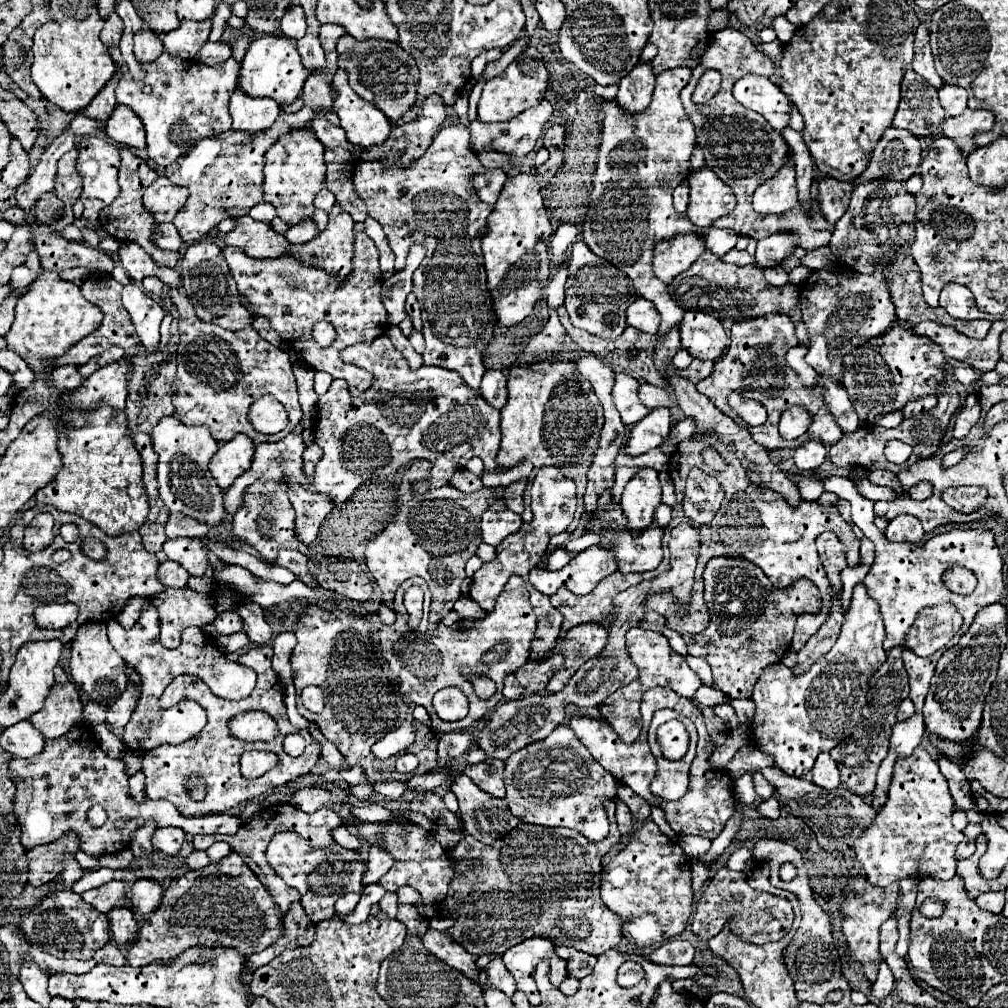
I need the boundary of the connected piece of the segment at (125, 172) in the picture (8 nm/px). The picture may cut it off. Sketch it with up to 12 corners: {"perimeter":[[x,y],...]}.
{"perimeter":[[121,150],[121,194],[99,214],[117,240],[137,242],[159,266],[179,258],[153,242],[157,226],[143,206],[155,182],[145,160]]}

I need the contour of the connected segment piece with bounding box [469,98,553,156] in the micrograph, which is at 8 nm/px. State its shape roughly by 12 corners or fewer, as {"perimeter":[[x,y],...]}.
{"perimeter":[[547,98],[509,122],[473,120],[471,148],[525,156],[553,114]]}

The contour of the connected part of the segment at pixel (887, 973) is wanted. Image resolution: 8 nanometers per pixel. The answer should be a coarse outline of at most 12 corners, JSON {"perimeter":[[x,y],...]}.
{"perimeter":[[881,960],[873,996],[883,1000],[891,992],[893,978],[887,962]]}

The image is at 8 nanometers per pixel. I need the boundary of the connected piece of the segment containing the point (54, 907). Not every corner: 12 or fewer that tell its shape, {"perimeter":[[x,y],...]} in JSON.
{"perimeter":[[63,852],[61,874],[21,934],[57,958],[91,960],[109,920],[71,890],[85,874]]}

